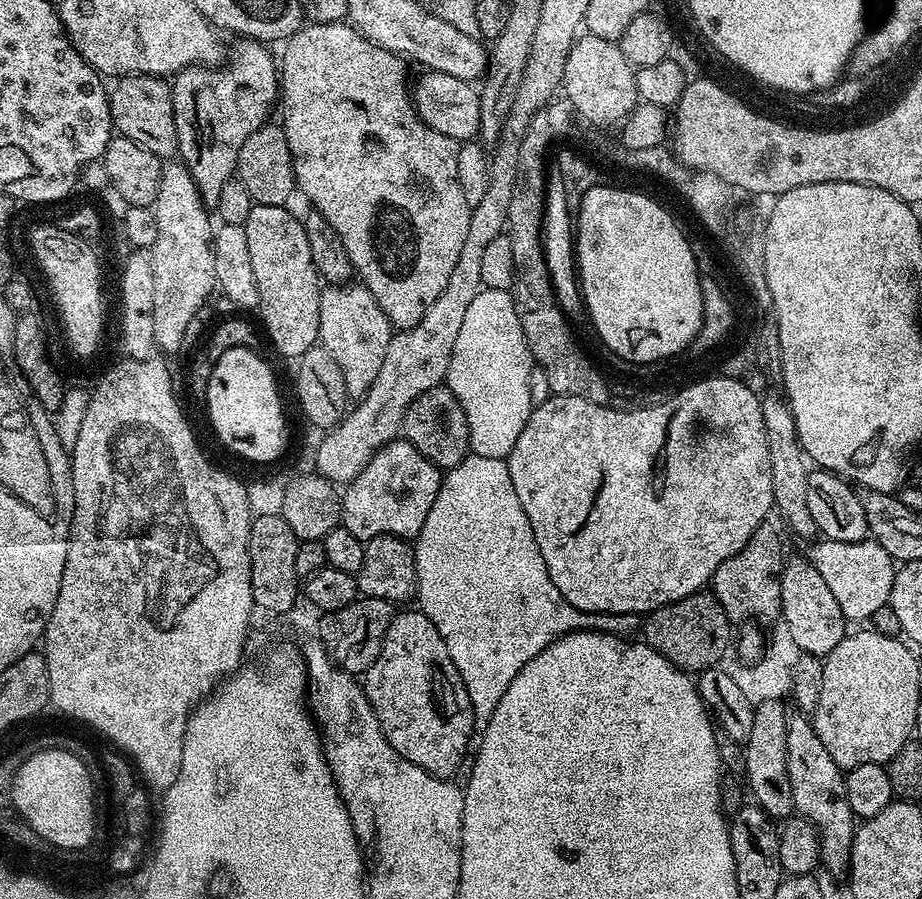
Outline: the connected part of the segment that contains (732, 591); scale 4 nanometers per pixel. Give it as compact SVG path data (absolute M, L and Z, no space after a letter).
M765 522L758 526L758 530L754 530L754 534L750 534L750 542L746 542L746 546L738 550L738 554L726 558L726 562L718 566L710 581L710 591L716 595L718 602L722 602L729 621L748 620L744 622L759 622L768 626L780 616L780 575L785 559L786 551L784 552L784 544L780 541L779 530L772 522Z

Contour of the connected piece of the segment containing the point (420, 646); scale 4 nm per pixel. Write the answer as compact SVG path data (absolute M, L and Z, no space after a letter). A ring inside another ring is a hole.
M397 611L393 615L382 650L363 673L362 683L386 742L431 776L455 777L458 762L469 751L468 739L474 736L472 707L442 634L424 612Z

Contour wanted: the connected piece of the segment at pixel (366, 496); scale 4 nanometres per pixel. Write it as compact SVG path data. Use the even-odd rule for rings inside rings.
M397 438L378 450L374 458L343 489L340 502L342 526L354 534L354 538L367 542L378 535L414 538L438 498L442 479L441 469L431 464L414 445L406 439Z

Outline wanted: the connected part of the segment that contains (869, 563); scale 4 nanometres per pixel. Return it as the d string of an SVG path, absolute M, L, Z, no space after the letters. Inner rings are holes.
M821 539L820 545L810 553L818 574L822 574L827 588L834 594L842 610L845 621L862 620L868 622L874 610L888 603L892 583L896 577L897 565L890 554L874 539L862 542L834 542Z

